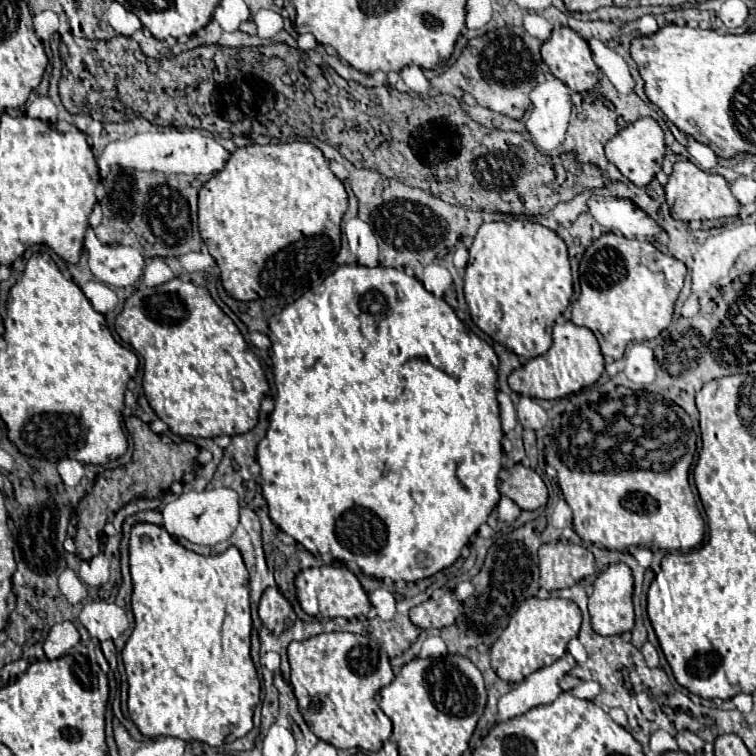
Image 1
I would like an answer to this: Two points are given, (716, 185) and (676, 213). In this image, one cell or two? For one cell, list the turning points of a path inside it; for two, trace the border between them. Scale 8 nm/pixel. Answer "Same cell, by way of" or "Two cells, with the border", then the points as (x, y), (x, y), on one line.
Same cell, by way of (706, 197)

